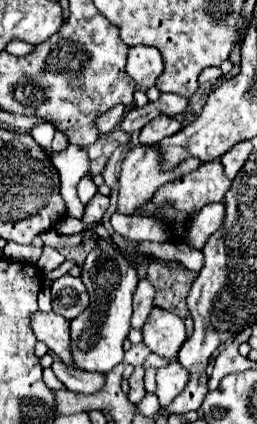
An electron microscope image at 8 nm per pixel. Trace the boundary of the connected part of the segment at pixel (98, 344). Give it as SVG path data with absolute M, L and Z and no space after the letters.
M100 238L82 266L82 282L90 294L90 306L70 322L72 330L72 356L78 370L110 372L122 362L122 342L128 338L132 316L132 294L138 284L136 268L126 260L114 240Z

